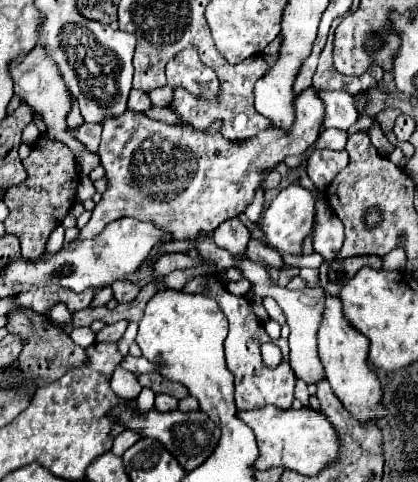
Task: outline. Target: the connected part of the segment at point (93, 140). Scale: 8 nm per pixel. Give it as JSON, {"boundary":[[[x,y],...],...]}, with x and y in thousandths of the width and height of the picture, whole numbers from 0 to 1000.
{"boundary":[[[196,257],[191,270],[163,270],[177,286],[187,286],[206,311],[215,311],[220,320],[234,320],[234,299],[239,299],[239,274],[244,261],[239,257]]]}

